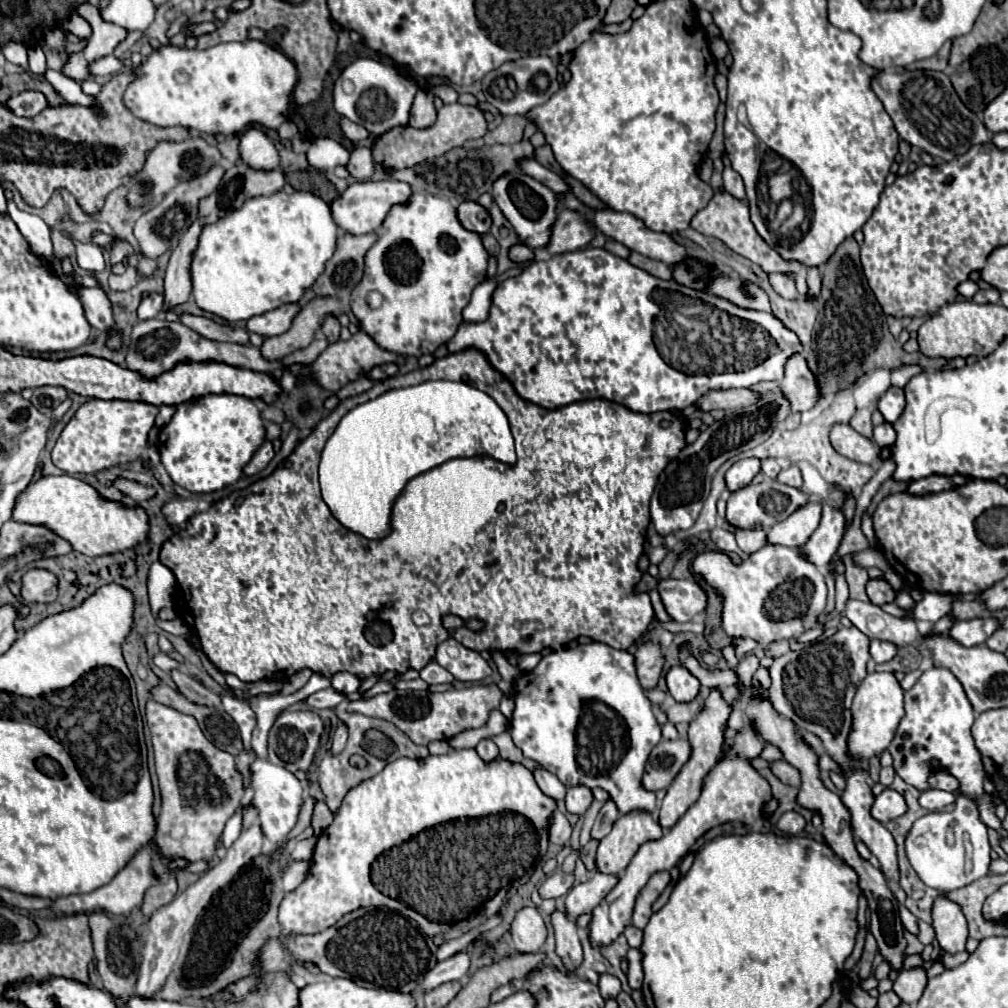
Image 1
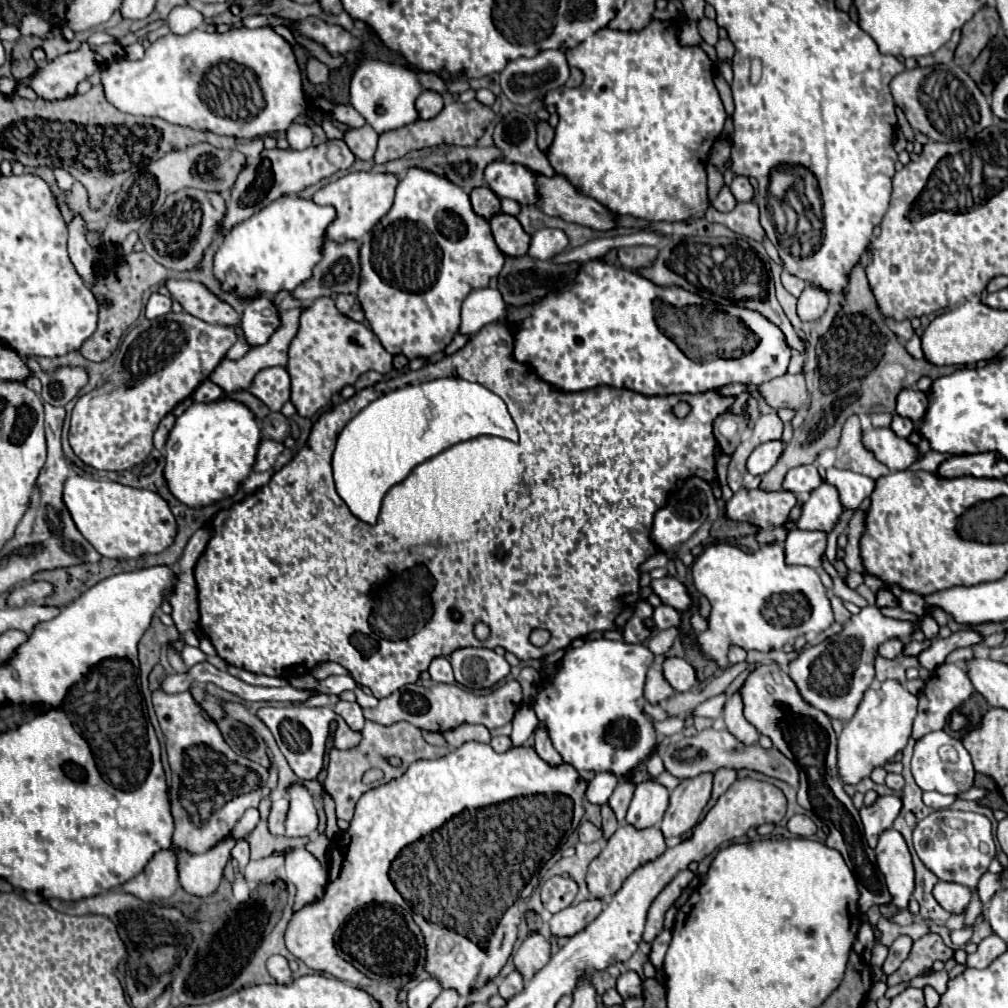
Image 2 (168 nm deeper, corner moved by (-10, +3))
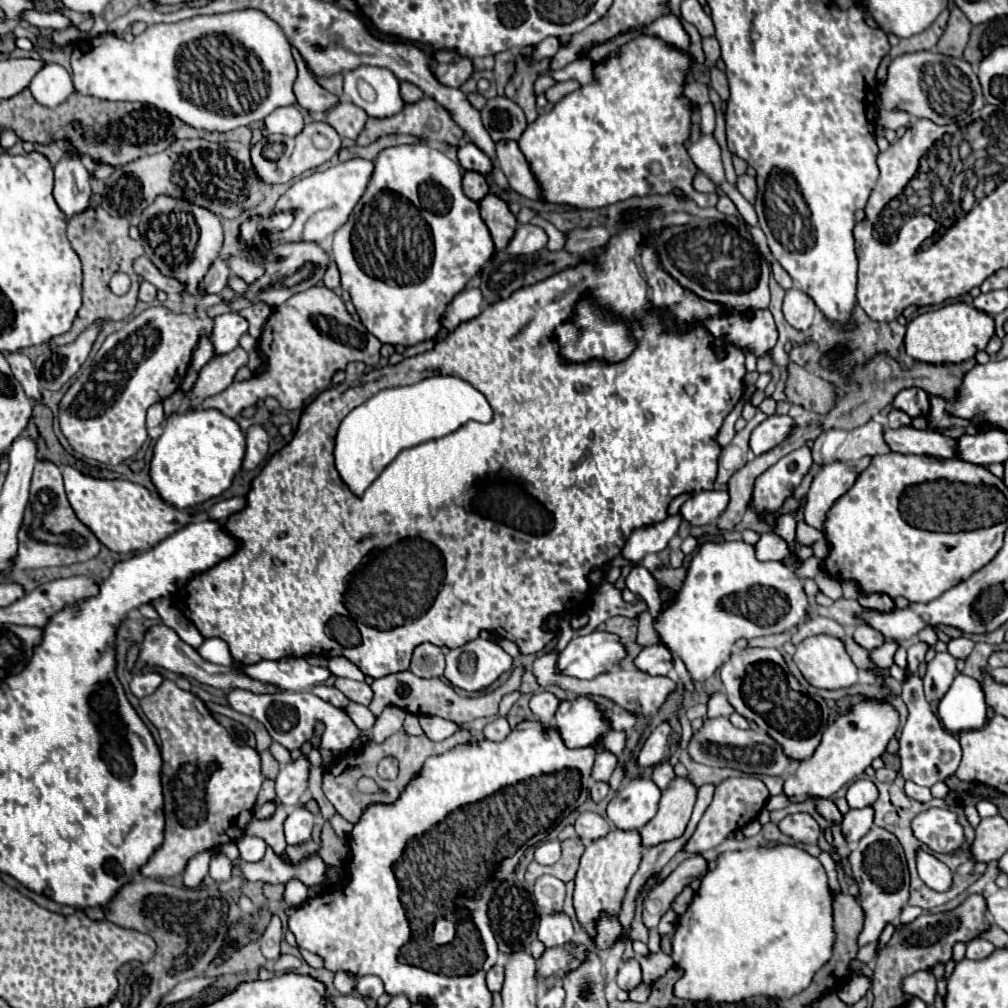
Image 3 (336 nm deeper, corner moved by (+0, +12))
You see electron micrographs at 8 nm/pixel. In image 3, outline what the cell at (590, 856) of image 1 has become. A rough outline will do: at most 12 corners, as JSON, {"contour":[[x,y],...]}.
{"contour":[[593,782],[591,798],[595,802],[609,794],[607,782]]}

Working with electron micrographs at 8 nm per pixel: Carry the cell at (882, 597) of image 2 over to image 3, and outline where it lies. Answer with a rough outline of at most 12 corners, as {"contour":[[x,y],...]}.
{"contour":[[861,594],[865,610],[891,612],[895,608],[887,594]]}

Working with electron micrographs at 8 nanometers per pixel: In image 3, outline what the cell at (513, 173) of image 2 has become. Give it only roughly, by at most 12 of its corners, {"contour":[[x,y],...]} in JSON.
{"contour":[[475,144],[457,150],[465,170],[489,174],[491,162]]}

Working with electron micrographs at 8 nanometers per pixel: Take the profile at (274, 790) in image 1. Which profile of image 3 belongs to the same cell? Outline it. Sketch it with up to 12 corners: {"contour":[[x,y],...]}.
{"contour":[[301,804],[285,820],[287,844],[311,838],[313,814]]}

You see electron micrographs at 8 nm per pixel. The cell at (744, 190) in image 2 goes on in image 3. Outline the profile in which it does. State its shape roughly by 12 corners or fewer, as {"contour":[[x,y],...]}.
{"contour":[[739,176],[737,190],[755,204],[755,176]]}

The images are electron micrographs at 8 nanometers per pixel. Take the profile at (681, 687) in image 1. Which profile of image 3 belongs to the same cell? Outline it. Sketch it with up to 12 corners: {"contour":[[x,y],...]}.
{"contour":[[663,644],[643,648],[633,664],[651,676],[665,676],[673,656]]}

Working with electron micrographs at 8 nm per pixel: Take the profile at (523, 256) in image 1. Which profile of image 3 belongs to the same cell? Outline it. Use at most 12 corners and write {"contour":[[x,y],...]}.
{"contour":[[495,194],[479,202],[497,250],[515,234],[517,218]]}

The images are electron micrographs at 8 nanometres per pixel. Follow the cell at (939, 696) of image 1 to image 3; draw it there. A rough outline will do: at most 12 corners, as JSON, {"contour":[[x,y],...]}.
{"contour":[[937,654],[923,678],[925,698],[939,700],[957,676],[955,658]]}

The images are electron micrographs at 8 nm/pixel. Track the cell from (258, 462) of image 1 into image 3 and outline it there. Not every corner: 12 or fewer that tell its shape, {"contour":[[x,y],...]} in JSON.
{"contour":[[263,426],[247,430],[243,470],[255,470],[267,456],[269,436]]}

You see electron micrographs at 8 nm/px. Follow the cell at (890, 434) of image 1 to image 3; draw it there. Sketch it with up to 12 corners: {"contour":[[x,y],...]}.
{"contour":[[901,410],[889,412],[889,428],[909,426],[911,418]]}

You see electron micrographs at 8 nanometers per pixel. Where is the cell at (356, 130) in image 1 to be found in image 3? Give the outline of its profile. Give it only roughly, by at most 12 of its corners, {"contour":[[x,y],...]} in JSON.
{"contour":[[297,49],[297,104],[309,112],[325,112],[339,102],[307,72]]}

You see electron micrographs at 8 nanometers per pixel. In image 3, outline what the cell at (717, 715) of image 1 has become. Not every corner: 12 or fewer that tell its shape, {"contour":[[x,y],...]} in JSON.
{"contour":[[687,778],[663,790],[641,830],[645,850],[683,836],[697,798]]}

